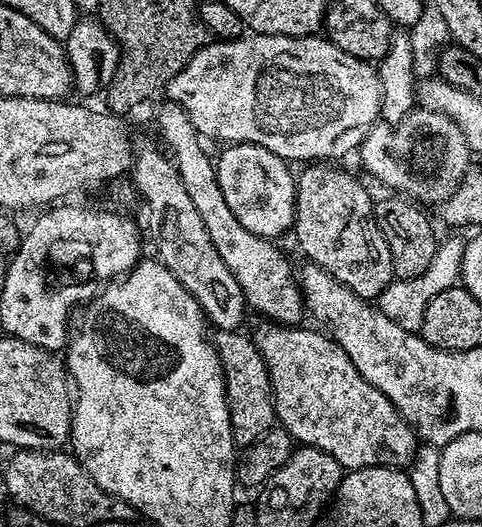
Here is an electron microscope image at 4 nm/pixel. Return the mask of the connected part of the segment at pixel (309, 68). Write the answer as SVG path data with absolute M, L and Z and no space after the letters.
M243 34L237 39L222 40L221 42L207 42L199 52L192 59L186 63L179 72L170 80L170 83L166 85L164 89L165 95L170 96L169 99L181 107L186 113L189 113L190 121L194 129L198 131L199 137L210 140L226 140L222 142L233 142L236 144L255 144L256 146L264 146L268 150L272 150L272 154L281 156L283 160L287 162L295 162L294 160L306 160L302 162L338 162L341 156L346 156L350 151L357 149L361 145L363 138L366 137L367 132L374 127L376 121L380 116L380 109L382 107L382 91L380 90L378 82L378 70L373 63L365 60L357 60L352 54L348 54L344 50L340 50L337 46L331 42L329 38L323 38L321 35L308 35L308 36L263 36L261 34Z

